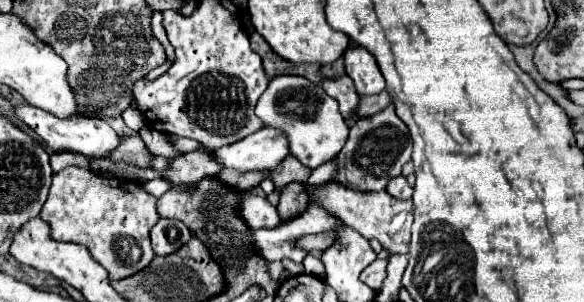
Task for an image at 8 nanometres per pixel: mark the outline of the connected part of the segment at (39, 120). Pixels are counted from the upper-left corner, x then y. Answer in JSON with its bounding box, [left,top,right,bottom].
[16,106,118,158]

